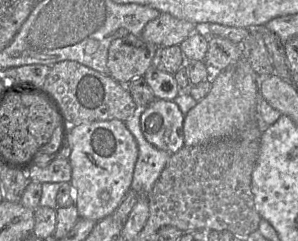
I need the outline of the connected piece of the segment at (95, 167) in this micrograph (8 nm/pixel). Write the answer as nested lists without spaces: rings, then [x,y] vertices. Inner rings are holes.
[[[113,119],[69,126],[68,143],[70,184],[75,188],[79,217],[99,222],[114,213],[130,190],[138,157],[137,142],[125,122]]]

